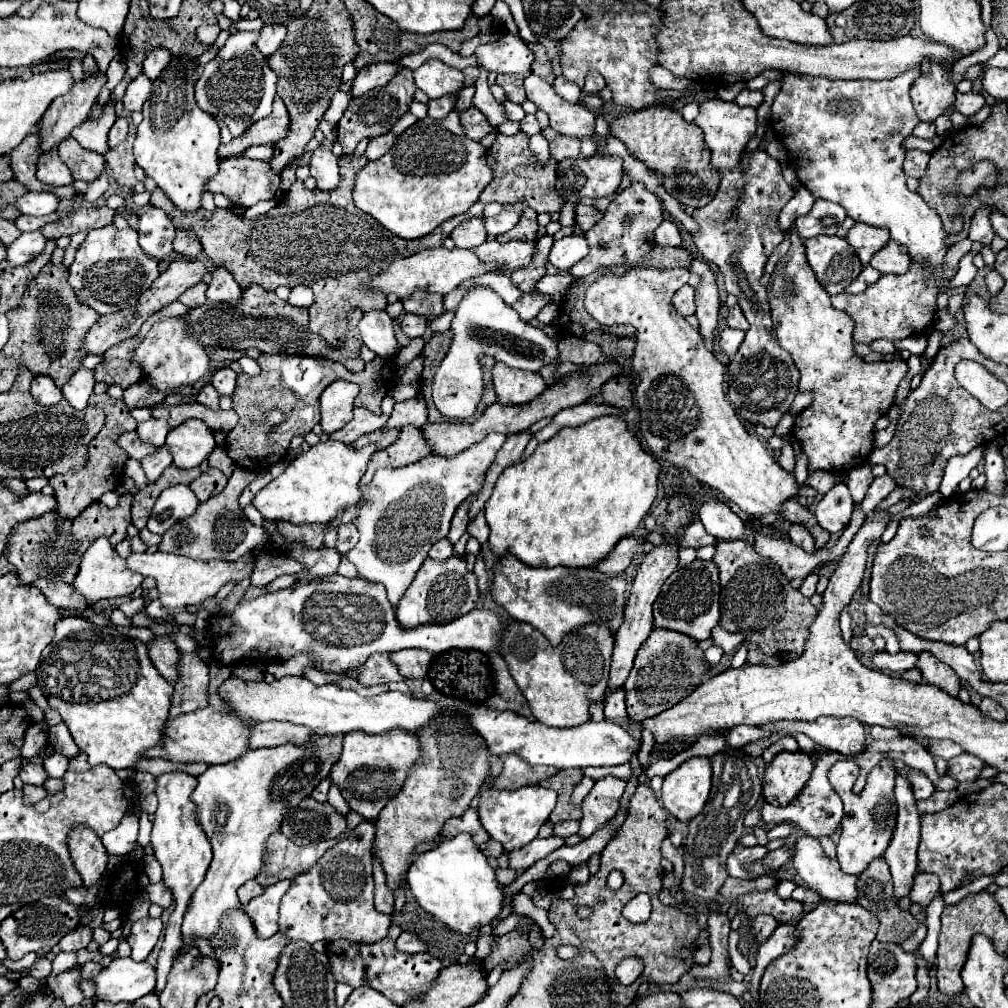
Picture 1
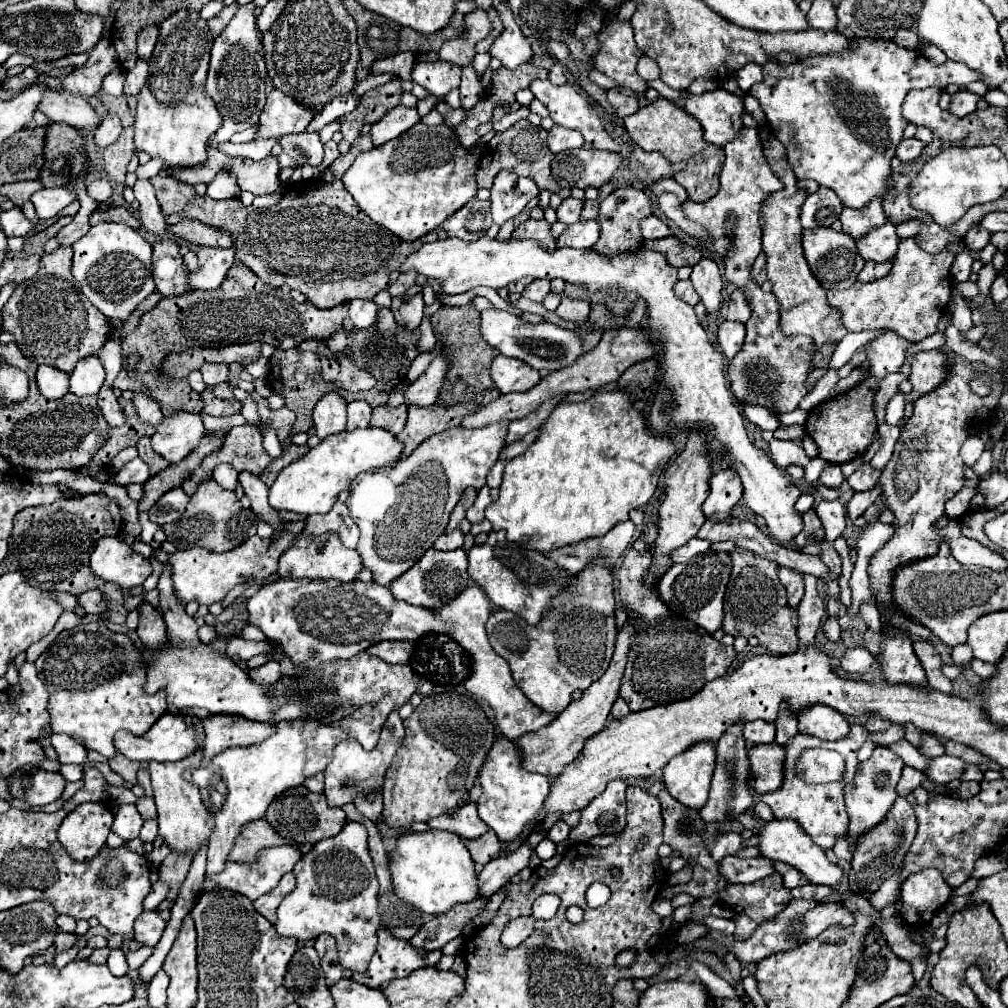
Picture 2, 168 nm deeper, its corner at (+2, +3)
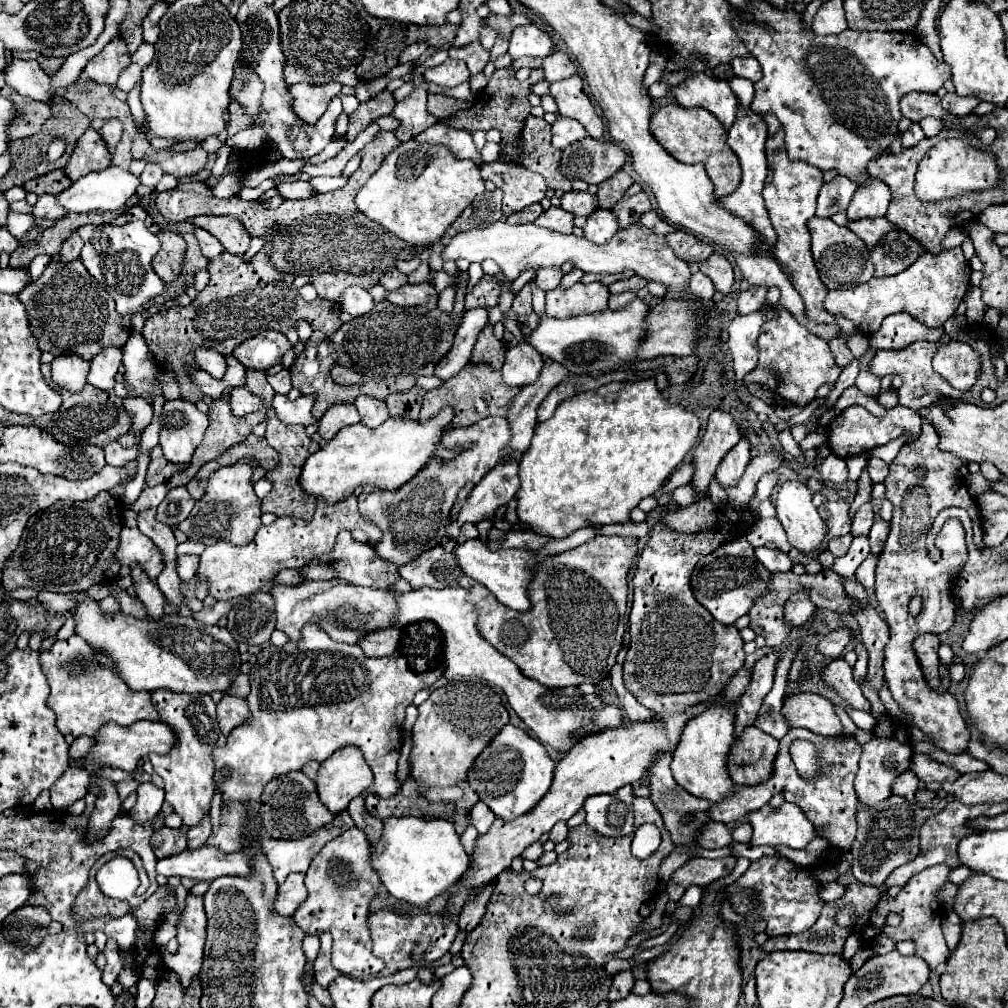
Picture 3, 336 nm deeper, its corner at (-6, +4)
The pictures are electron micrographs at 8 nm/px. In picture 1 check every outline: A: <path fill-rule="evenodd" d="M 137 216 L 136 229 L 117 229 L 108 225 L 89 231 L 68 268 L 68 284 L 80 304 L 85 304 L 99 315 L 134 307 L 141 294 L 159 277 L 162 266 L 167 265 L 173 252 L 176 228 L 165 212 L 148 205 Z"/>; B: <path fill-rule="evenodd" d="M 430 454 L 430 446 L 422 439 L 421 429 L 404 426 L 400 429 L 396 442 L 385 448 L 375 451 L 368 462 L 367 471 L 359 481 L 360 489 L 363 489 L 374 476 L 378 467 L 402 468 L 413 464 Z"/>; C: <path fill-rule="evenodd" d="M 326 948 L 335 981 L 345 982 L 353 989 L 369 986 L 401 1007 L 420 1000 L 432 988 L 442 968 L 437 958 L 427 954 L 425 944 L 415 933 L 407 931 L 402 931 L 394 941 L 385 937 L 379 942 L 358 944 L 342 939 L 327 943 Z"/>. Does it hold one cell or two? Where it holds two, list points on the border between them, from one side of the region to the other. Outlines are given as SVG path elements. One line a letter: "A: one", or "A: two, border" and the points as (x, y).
A: two, border (136, 229), (138, 244), (142, 250), (146, 254), (150, 254), (161, 266)
B: one
C: two, border (394, 941), (394, 947), (398, 951), (407, 953), (426, 951)

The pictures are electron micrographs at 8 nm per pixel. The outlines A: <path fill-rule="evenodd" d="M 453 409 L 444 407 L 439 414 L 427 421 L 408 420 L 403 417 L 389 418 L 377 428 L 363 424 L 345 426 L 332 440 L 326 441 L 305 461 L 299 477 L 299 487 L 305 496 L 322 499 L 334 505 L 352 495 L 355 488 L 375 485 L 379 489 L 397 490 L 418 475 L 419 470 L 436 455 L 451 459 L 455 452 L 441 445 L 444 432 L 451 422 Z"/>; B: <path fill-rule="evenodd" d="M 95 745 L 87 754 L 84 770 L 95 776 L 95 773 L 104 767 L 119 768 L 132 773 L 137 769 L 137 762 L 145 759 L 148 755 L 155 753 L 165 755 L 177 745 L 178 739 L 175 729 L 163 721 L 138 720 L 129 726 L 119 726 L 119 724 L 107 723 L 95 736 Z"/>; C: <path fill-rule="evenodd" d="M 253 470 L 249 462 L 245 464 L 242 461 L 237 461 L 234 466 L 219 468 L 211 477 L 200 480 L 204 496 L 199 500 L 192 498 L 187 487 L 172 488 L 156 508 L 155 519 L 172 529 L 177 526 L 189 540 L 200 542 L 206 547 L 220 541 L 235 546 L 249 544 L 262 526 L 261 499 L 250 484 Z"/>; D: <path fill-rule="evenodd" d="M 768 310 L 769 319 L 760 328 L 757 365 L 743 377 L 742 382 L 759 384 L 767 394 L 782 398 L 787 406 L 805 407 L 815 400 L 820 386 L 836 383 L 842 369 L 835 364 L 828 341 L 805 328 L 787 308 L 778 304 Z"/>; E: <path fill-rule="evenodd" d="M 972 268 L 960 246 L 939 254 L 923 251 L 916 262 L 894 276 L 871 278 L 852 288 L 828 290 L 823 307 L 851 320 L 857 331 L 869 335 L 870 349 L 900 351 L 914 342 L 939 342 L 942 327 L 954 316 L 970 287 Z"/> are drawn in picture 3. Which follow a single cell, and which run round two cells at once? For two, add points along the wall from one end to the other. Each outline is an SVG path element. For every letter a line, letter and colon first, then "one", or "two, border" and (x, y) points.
A: one
B: one
C: two, border (196, 500), (188, 516), (176, 525)
D: one
E: two, border (941, 328), (928, 327), (909, 313), (899, 311), (888, 315), (871, 337)

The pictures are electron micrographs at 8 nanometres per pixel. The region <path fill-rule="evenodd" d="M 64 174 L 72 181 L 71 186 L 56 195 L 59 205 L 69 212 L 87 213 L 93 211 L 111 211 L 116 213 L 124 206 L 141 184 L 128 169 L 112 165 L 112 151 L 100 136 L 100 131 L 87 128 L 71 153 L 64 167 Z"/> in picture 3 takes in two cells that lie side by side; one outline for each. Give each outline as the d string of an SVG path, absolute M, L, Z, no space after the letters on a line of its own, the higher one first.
M89 127L77 140L71 157L64 167L64 174L75 182L81 176L101 171L109 165L112 165L111 149L106 146L100 131Z
M109 165L108 168L91 172L72 182L69 188L56 195L56 201L67 210L67 213L87 213L93 211L111 211L111 213L116 213L135 194L139 184L141 184L140 177L131 174L128 169Z

